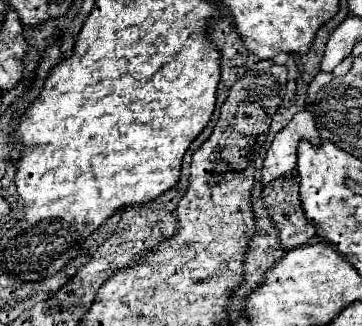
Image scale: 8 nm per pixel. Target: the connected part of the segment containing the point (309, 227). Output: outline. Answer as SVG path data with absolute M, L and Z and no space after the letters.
M297 170L267 184L263 194L263 206L269 210L271 222L277 228L279 242L285 250L303 246L317 234L317 226L313 226L303 214Z

